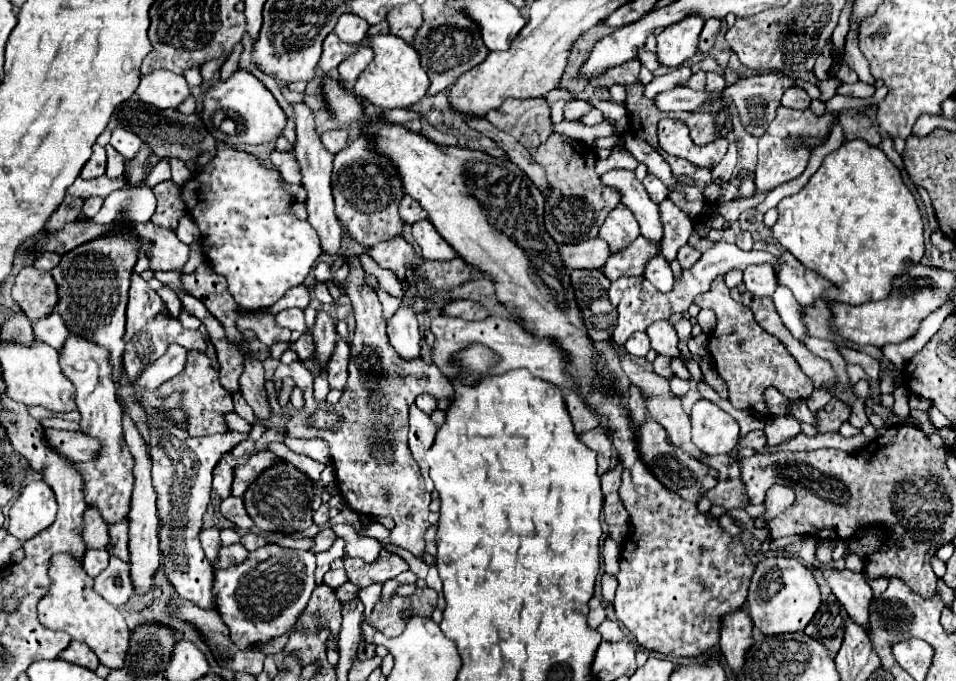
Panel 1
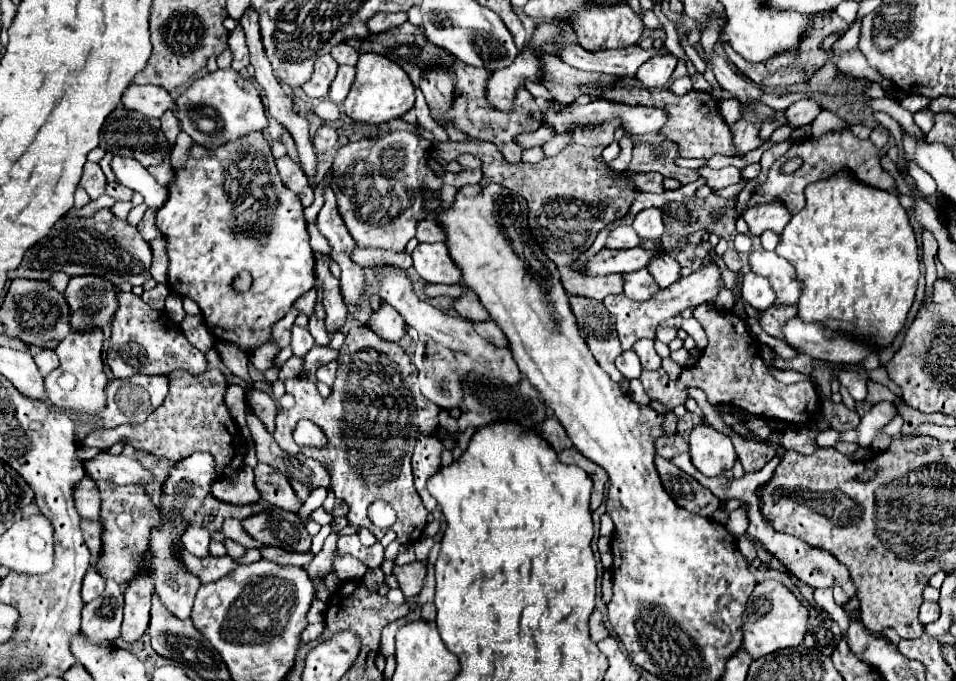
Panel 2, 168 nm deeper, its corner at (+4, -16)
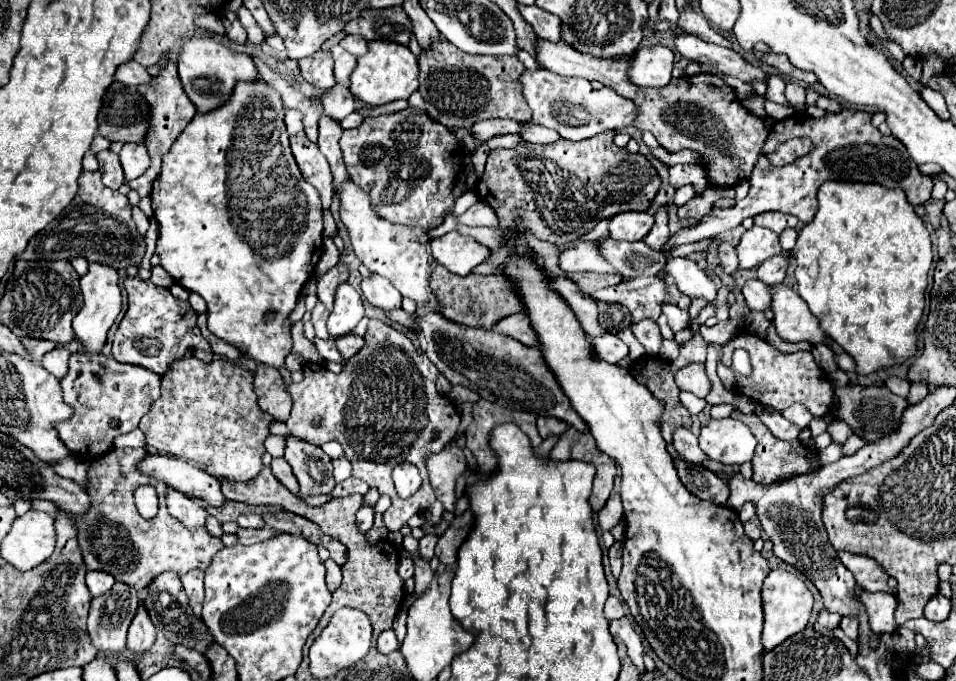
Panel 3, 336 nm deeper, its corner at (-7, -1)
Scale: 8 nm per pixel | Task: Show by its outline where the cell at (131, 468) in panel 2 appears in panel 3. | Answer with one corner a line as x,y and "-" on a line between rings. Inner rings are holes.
148,453
138,463
138,469
140,469
140,473
164,481
170,489
176,489
188,497
206,499
212,507
218,507
226,501
216,477
208,475
206,471
198,469
196,465
192,465
184,459

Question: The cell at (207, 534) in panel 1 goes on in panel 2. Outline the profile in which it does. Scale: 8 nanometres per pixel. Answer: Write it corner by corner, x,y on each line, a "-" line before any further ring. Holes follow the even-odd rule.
189,524
185,528
185,532
181,534
181,542
183,542
185,550
189,550
195,556
209,556
211,536
209,536
209,532
203,526

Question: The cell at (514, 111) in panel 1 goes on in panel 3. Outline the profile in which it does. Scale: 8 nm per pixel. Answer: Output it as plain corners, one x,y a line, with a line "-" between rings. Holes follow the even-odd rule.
440,41
436,47
422,53
418,65
420,93
426,101
426,113
450,129
470,129
476,121
494,117
508,117
518,121
532,119
532,111
522,95
520,85
520,75
526,71
526,67
512,55
472,55
464,53
448,41

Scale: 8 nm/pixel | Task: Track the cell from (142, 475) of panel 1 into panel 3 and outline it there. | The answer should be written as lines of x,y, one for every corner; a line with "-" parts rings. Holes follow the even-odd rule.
140,603
136,617
132,619
132,625
128,629
128,643
126,647
132,651
146,651
152,647
156,639
156,627
150,621
150,615
146,611
146,607

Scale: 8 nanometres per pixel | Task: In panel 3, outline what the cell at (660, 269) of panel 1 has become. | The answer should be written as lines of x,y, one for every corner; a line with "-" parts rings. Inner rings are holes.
606,237
600,245
600,251
624,279
634,279
642,275
662,275
662,269
666,265
666,253
650,249
644,241
628,243

